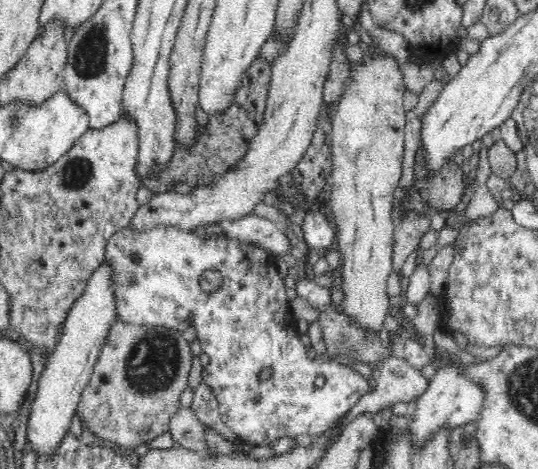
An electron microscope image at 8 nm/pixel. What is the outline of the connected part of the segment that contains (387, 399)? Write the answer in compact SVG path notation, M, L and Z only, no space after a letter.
M402 356L387 358L379 368L375 379L375 387L356 401L350 415L343 421L343 428L361 412L374 414L386 407L393 407L400 401L408 402L419 397L429 381L420 370L411 367Z

